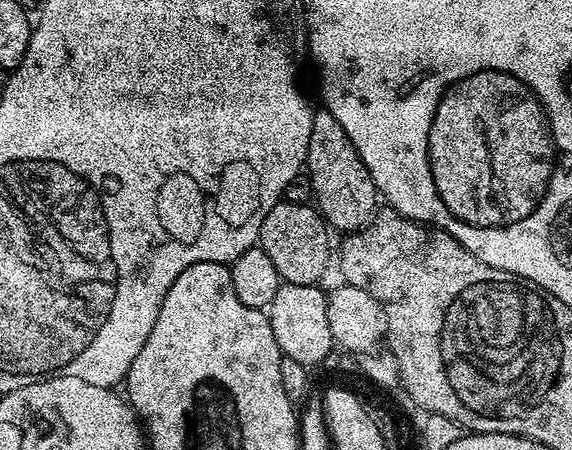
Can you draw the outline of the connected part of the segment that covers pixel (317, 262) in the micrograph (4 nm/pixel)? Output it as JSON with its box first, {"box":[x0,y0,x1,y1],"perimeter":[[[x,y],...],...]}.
{"box":[259,198,329,284],"perimeter":[[[282,198],[263,218],[259,247],[271,258],[284,283],[317,284],[329,264],[329,235],[325,217],[312,203]]]}

